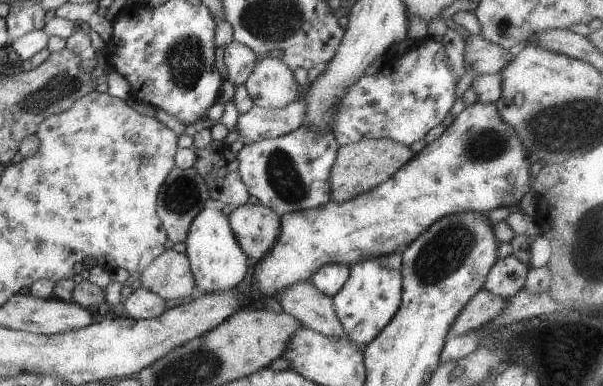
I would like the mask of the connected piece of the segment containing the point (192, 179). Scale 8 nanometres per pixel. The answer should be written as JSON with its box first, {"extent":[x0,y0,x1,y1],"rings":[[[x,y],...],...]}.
{"extent":[156,167,210,242],"rings":[[[179,167],[171,169],[165,182],[160,186],[156,200],[156,211],[171,242],[185,242],[190,224],[205,208],[205,202],[210,198],[206,180],[197,172],[195,167],[181,170]]]}

